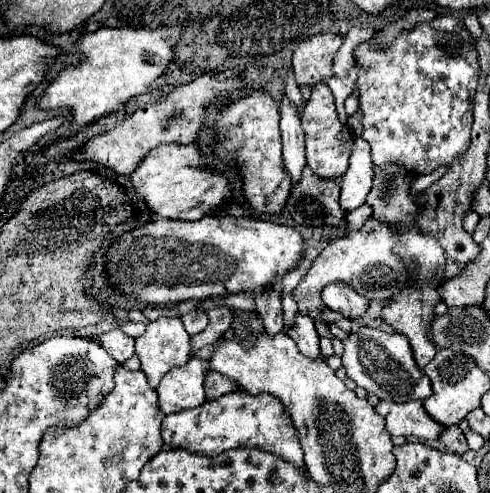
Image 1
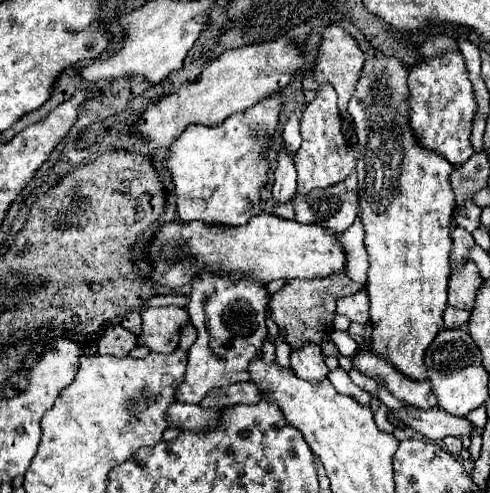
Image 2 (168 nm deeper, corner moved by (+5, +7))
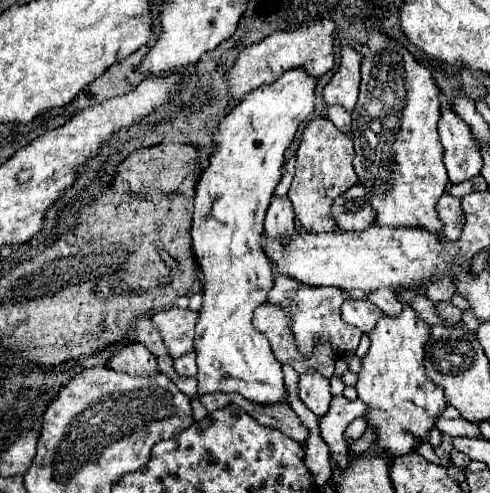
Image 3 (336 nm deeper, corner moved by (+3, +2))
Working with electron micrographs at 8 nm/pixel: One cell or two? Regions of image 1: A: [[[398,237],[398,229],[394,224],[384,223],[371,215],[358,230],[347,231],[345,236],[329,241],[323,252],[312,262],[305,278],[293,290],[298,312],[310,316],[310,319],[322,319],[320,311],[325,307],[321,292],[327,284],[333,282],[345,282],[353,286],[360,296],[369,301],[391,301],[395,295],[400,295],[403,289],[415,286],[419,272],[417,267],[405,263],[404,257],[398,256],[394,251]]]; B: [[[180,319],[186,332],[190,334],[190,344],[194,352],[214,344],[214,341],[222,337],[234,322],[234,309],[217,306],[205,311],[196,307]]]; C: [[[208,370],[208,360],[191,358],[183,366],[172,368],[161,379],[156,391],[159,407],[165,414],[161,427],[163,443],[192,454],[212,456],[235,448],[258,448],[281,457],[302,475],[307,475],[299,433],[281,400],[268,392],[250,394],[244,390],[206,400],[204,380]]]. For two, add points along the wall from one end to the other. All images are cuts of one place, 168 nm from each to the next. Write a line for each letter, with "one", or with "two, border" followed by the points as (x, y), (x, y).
A: one
B: two, border (207, 311), (208, 324), (199, 333), (190, 336)
C: two, border (206, 401), (194, 407), (181, 409), (165, 415)

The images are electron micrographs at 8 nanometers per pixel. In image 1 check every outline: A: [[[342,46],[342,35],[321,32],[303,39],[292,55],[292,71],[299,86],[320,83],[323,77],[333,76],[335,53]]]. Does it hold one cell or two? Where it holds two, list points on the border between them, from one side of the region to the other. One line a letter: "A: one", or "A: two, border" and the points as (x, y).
A: one

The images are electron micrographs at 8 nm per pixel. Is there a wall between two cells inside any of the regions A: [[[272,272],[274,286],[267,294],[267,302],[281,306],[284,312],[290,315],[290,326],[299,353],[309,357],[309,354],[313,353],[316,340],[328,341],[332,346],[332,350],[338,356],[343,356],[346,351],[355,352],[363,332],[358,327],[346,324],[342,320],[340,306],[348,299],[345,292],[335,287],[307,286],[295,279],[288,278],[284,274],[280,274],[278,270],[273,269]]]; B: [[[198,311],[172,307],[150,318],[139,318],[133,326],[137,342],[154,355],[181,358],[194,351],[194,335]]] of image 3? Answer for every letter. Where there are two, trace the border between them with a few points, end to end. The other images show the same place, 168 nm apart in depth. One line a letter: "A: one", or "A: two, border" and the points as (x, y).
A: one
B: two, border (149, 318), (161, 335), (168, 354)

